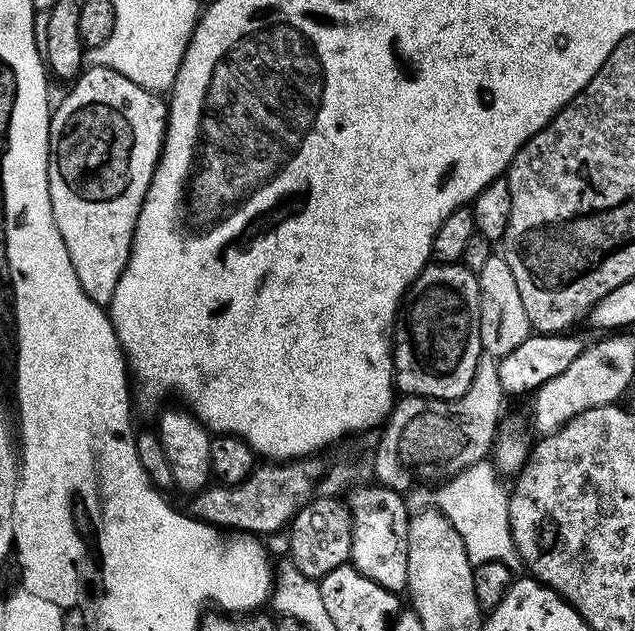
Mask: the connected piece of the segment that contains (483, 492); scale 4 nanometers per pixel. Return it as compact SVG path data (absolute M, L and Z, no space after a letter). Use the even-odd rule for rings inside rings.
M487 459L478 461L469 468L461 470L451 479L446 479L430 492L423 490L423 485L411 487L408 500L411 505L420 504L430 498L433 507L444 513L444 516L458 530L458 538L462 538L462 546L466 546L468 561L473 566L482 562L502 562L509 566L517 563L516 547L510 534L508 521L509 489L504 488L501 473L497 472L495 463Z

